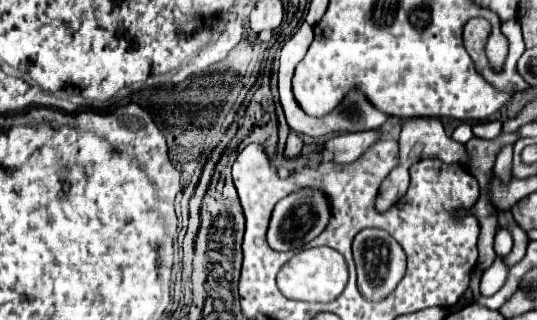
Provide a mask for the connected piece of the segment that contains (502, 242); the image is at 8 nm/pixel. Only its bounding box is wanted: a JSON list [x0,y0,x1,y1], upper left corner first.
[495,229,513,257]

